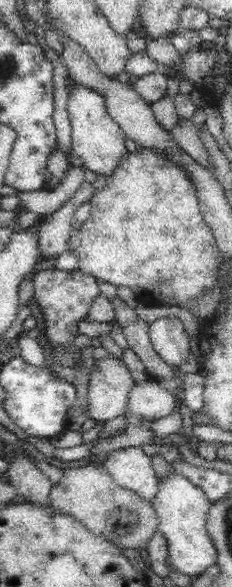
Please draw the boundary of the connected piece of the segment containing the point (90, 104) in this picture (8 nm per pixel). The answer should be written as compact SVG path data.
M71 76L68 87L68 100L66 103L67 113L71 125L71 147L70 153L80 155L83 161L82 167L96 173L109 176L117 167L121 157L128 153L124 147L124 138L120 126L110 117L105 106L105 98L97 93L97 90L90 89L77 81L73 81Z

